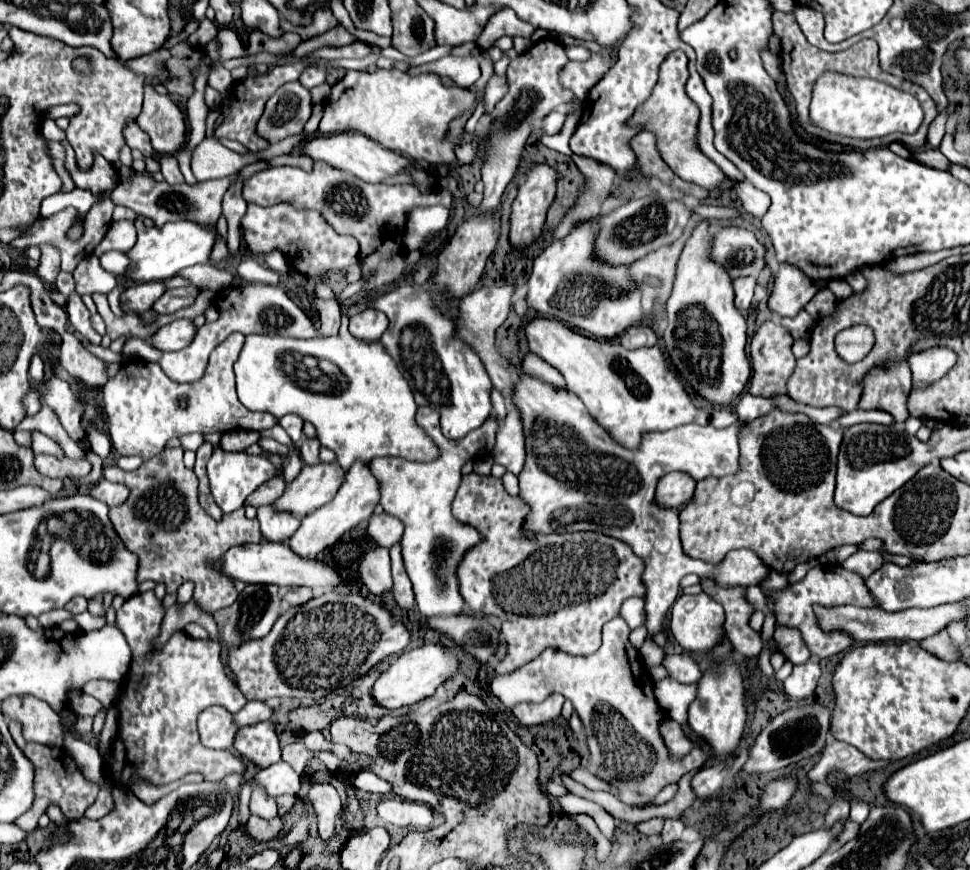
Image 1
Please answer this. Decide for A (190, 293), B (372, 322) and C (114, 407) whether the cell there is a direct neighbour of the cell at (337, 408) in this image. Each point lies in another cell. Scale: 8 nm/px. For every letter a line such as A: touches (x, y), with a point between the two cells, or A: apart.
A: apart
B: touches (358, 338)
C: touches (236, 390)

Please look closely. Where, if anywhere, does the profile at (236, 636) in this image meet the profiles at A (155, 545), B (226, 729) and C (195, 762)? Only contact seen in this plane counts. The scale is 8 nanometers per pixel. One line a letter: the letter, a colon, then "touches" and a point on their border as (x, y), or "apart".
A: touches (227, 606)
B: apart
C: touches (220, 654)

